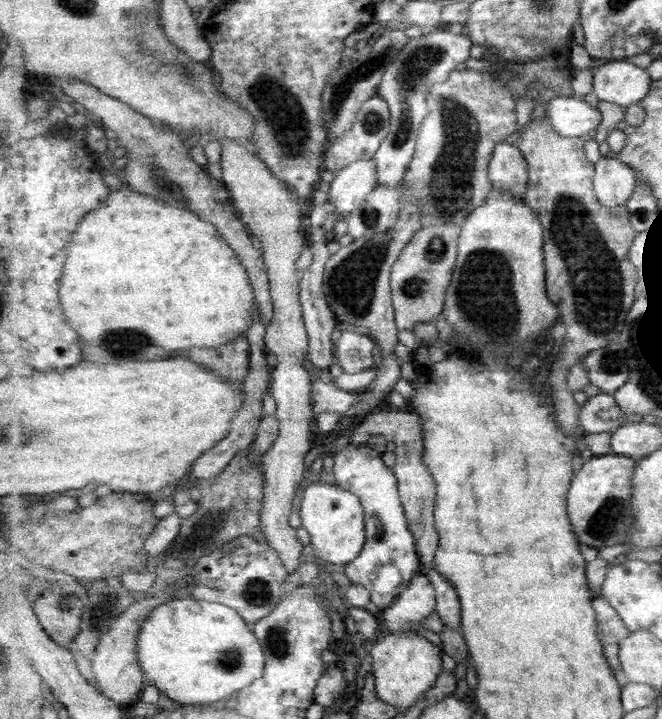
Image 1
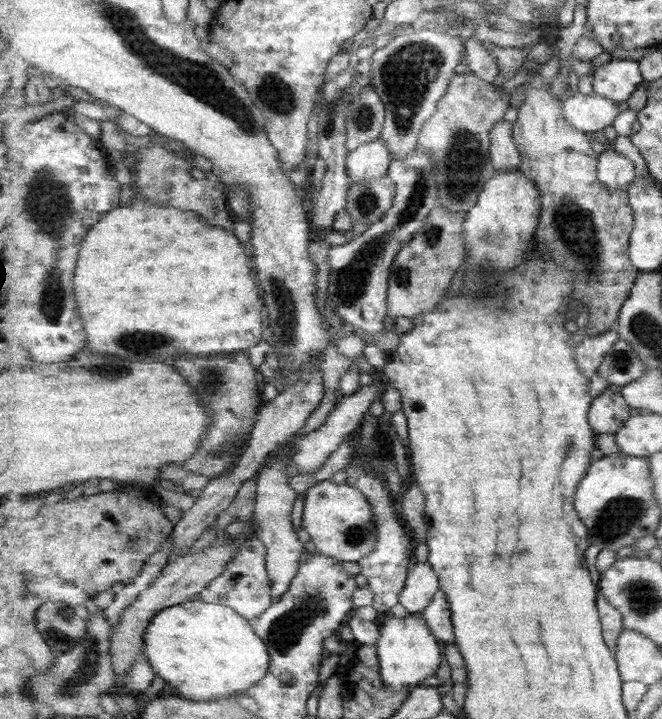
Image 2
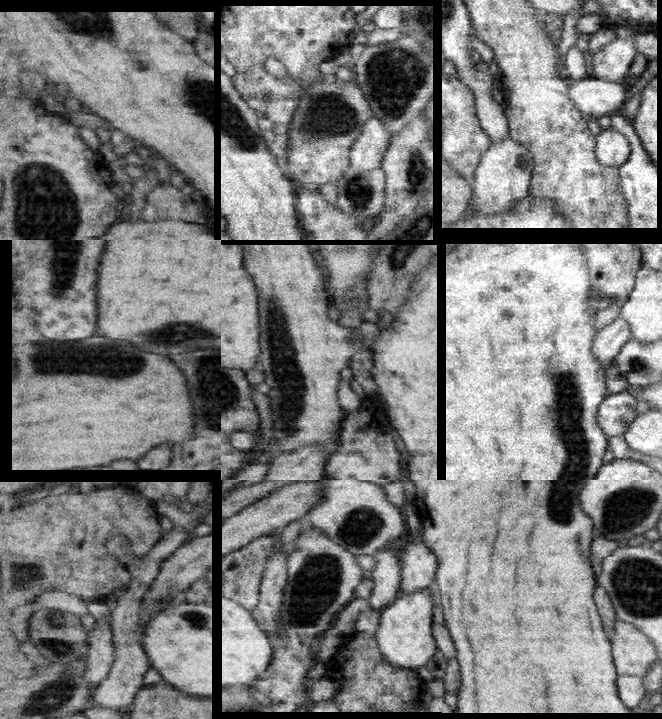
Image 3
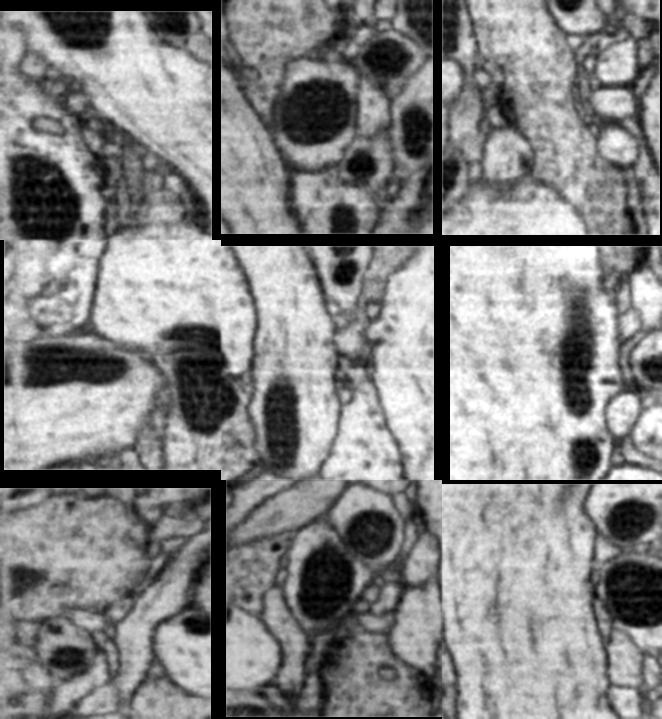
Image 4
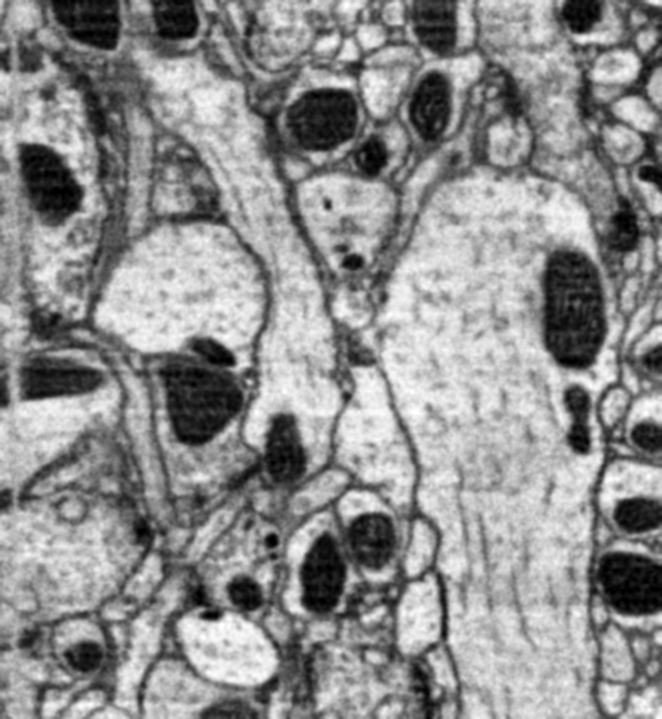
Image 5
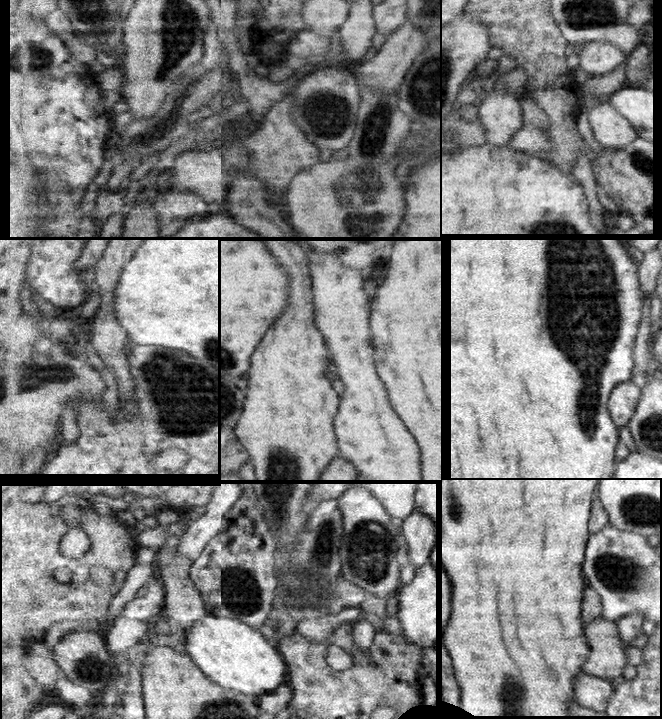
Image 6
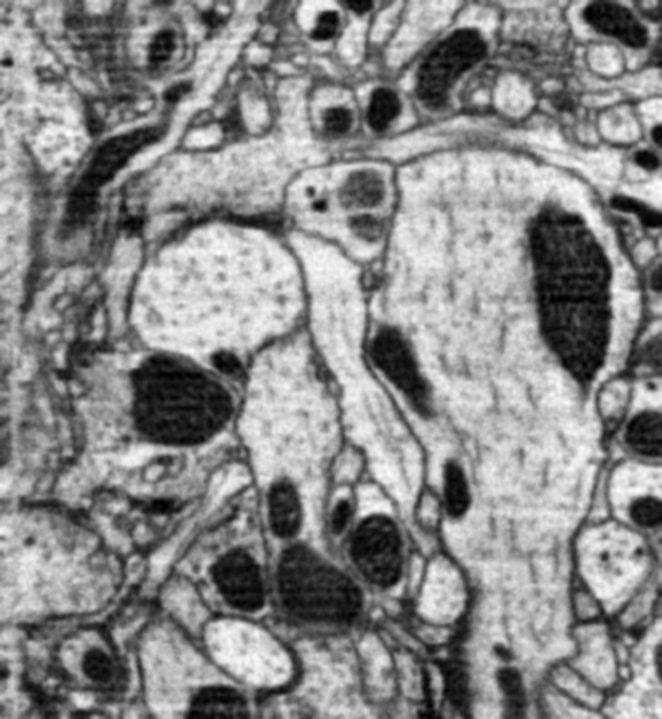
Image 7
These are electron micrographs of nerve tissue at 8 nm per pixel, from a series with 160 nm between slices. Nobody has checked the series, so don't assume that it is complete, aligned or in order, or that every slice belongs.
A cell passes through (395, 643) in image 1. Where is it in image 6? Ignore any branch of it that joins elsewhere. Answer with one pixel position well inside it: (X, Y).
(424, 604)

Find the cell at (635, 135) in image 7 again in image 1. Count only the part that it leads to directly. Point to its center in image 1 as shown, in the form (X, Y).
(616, 181)

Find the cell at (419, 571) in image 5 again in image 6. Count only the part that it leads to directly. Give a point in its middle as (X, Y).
(419, 530)

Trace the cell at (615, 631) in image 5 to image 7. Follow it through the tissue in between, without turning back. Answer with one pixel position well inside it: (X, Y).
(598, 663)

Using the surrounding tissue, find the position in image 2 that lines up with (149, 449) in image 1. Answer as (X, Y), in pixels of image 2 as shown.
(149, 449)

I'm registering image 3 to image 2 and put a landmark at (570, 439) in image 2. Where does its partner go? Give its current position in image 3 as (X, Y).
(574, 443)

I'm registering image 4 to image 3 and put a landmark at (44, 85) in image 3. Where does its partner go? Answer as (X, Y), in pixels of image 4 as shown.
(42, 84)

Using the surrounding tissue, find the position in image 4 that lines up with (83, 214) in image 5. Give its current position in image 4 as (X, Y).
(74, 224)

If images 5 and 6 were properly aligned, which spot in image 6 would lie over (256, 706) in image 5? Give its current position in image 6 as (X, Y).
(250, 710)

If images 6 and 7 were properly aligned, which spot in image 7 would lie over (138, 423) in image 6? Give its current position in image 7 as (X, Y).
(141, 429)

